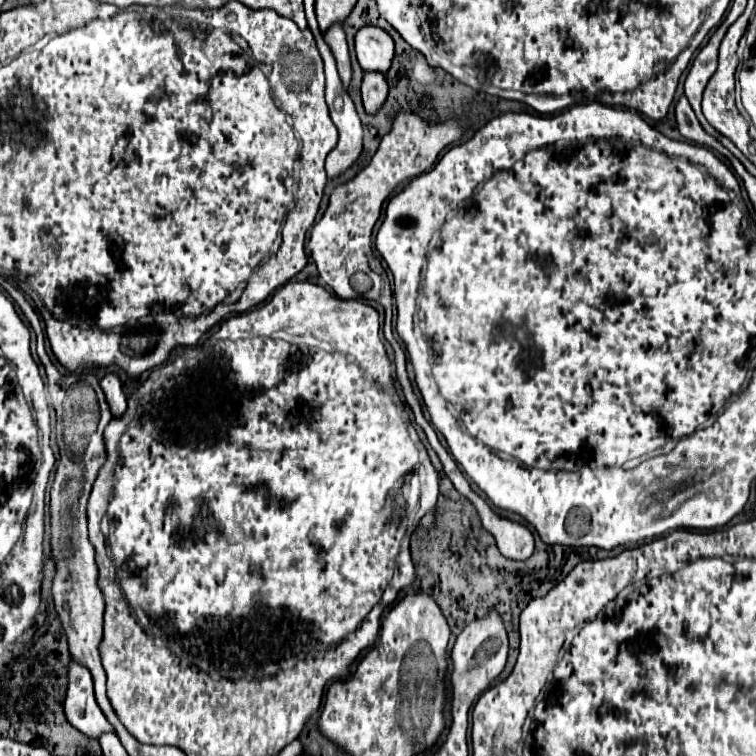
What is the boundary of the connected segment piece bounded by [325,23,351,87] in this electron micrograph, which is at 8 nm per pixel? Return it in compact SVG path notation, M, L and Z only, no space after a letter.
M335 23L327 29L325 33L325 41L331 47L335 59L337 59L337 69L343 81L343 87L349 87L351 81L351 63L349 63L349 49L347 49L347 39L345 39L345 31L341 23Z

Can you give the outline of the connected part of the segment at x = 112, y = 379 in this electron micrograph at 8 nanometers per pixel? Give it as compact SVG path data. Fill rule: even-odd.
M107 373L101 379L101 387L103 387L105 395L107 395L107 403L111 407L111 413L113 415L123 415L123 411L127 409L127 401L125 401L125 393L123 393L119 377L113 375L113 373Z

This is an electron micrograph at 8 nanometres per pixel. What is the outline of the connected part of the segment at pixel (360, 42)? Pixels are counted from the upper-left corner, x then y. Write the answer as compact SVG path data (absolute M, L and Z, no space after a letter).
M365 25L355 35L355 51L363 71L387 73L393 59L393 39L375 25Z

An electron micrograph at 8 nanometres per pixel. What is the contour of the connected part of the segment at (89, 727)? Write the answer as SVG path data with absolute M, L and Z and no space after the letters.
M71 659L67 677L69 683L65 697L65 715L69 723L89 737L99 737L105 731L113 731L113 727L107 725L107 719L95 701L93 677L87 671L87 667Z

